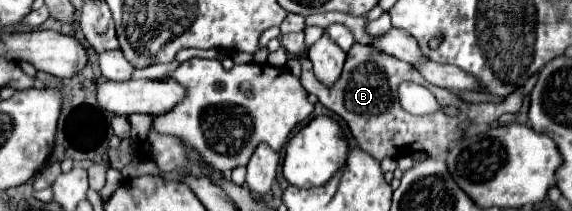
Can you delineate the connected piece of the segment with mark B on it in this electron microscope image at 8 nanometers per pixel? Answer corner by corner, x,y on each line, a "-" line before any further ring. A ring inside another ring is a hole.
355,43
349,51
349,59
345,63
345,69
341,73
341,79
333,85
333,87
323,87
315,75
313,75
313,67
311,61
307,57
299,57
301,63
301,83
303,87
317,95
317,99
331,111
335,111
341,119
347,121
353,137
357,139
359,147
363,151
367,151
373,159
381,161
383,157
403,157
403,155
413,155
417,151
425,151
431,157
439,157
439,155
447,155
447,151
453,147
455,141
459,141
459,137
463,135
457,125
463,121
473,121
475,125
489,125
493,121
497,121
499,115
503,113
517,113
521,109
523,103
523,95
521,93
513,93
509,95
505,101
501,103
465,103
461,99
457,99
449,89
441,89
431,85
429,81
425,81
415,69
413,65
409,67
409,63
403,63
371,45
361,45
-
401,81
415,81
419,85
425,85
441,105
455,105
459,107
459,115
457,117
447,117
443,113
433,113
433,115
425,115
425,117
417,117
411,115
407,111
403,111
403,107
399,105
399,97
397,97
397,85

